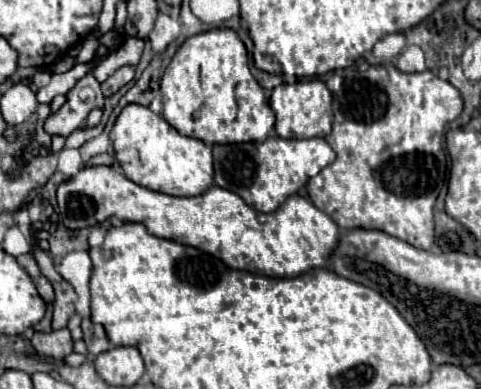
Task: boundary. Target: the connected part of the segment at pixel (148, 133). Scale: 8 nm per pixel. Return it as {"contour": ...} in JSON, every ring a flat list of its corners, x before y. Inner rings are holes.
{"contour":[[132,103,122,109,110,131,110,141,124,175,142,187,176,197,194,197,212,187,212,149,200,139,180,135,164,117,144,105]]}

